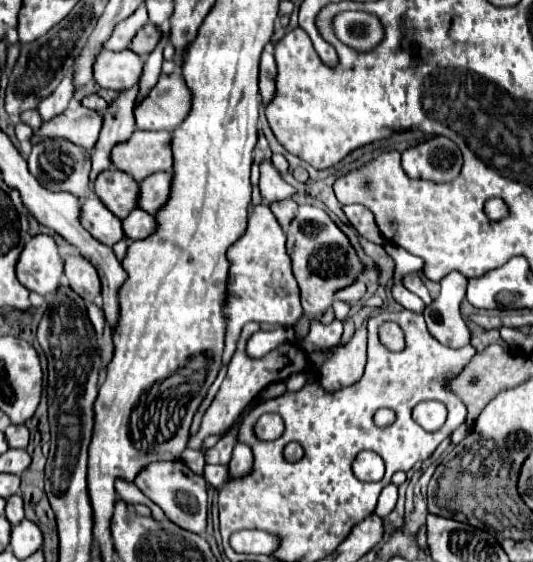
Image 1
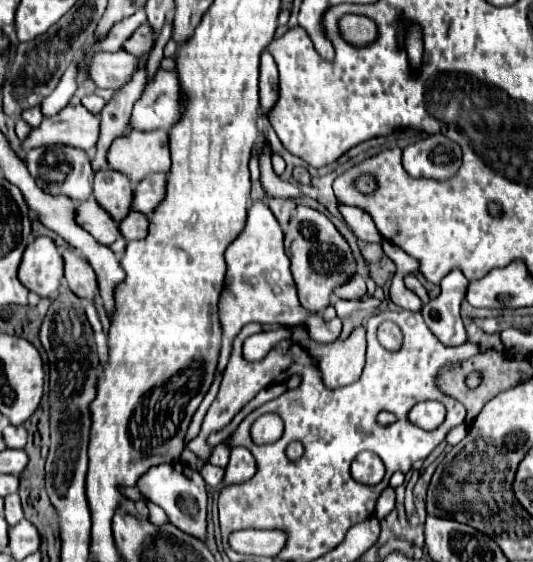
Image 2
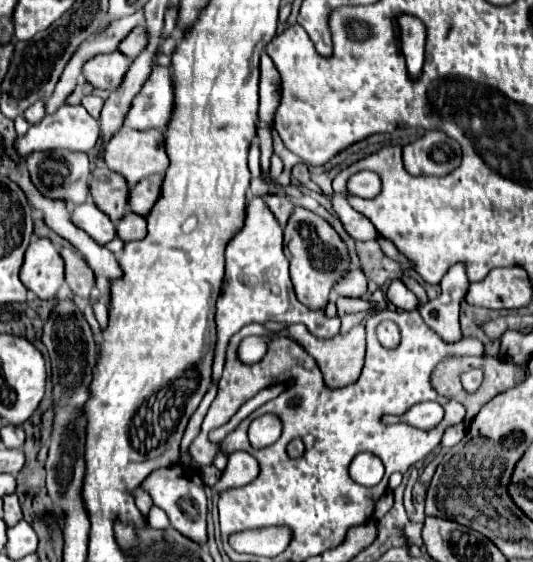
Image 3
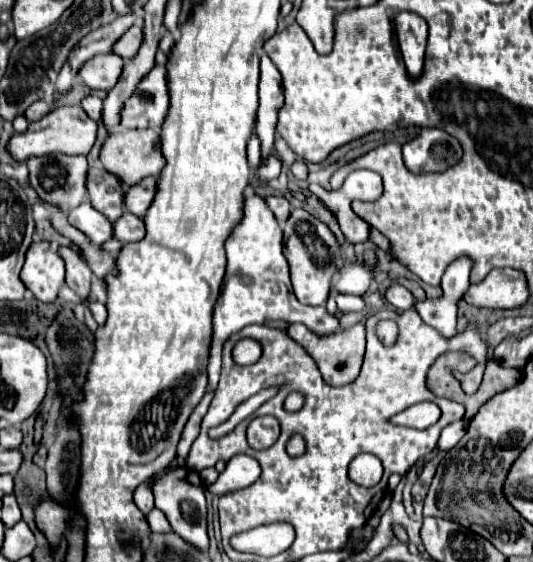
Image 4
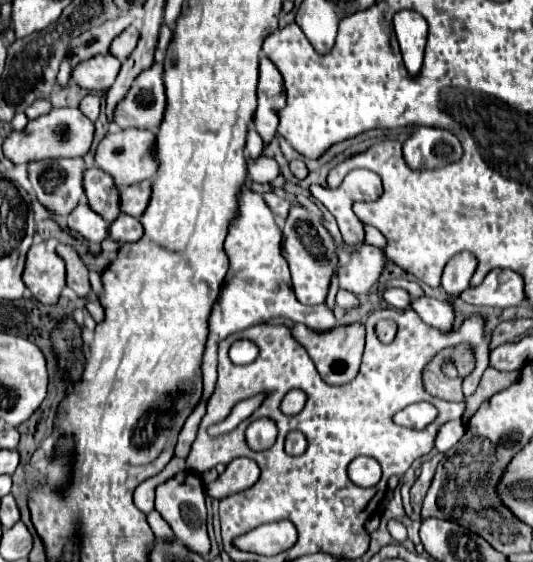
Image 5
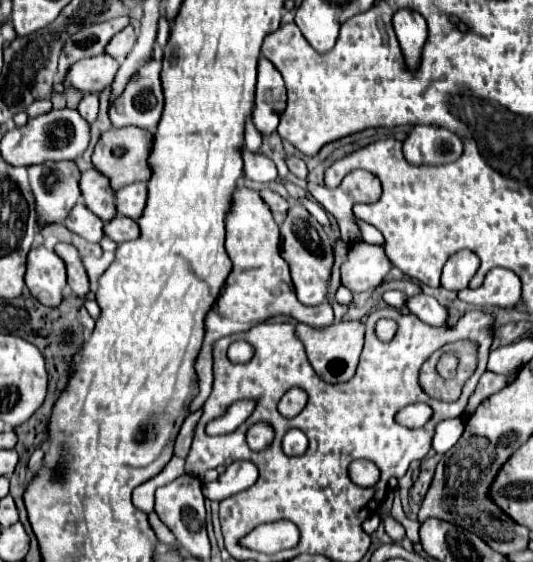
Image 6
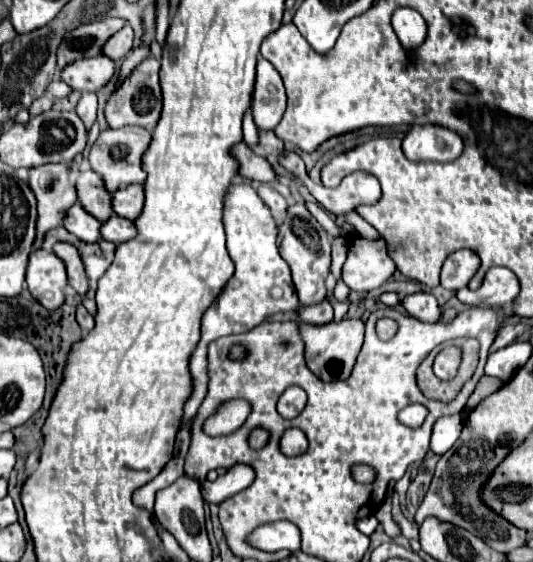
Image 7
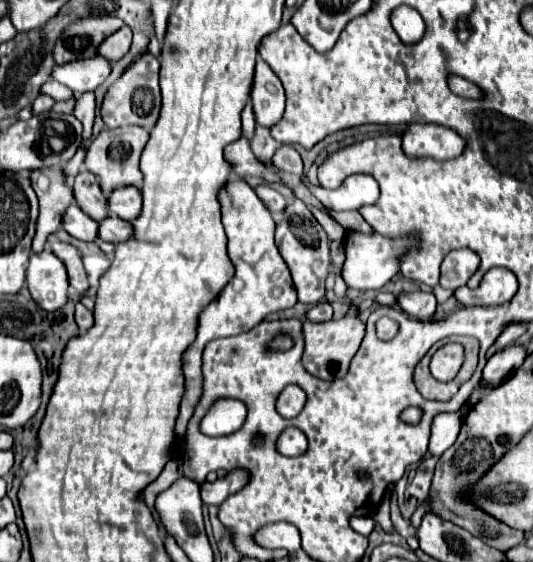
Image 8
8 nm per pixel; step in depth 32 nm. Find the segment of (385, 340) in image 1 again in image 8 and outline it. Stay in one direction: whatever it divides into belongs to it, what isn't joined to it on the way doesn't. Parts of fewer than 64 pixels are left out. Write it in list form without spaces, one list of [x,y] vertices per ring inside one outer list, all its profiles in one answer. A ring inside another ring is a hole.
[[[380,318],[376,324],[376,332],[378,332],[380,340],[392,340],[398,332],[398,324],[390,318]]]

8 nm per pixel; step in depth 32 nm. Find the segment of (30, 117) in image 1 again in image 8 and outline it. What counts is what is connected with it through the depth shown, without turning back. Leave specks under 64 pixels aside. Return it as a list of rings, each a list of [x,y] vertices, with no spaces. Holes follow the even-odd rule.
[[[38,96],[34,102],[32,102],[32,110],[34,110],[34,114],[40,114],[40,112],[48,112],[48,110],[52,110],[52,106],[54,106],[54,98],[50,98],[50,96]]]

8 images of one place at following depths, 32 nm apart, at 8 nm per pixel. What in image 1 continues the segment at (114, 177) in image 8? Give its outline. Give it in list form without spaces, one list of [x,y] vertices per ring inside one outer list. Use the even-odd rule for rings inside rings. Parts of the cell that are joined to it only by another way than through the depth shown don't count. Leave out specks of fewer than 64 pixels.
[[[136,130],[128,140],[112,148],[110,160],[118,170],[128,172],[136,182],[142,182],[154,172],[170,172],[170,134]]]

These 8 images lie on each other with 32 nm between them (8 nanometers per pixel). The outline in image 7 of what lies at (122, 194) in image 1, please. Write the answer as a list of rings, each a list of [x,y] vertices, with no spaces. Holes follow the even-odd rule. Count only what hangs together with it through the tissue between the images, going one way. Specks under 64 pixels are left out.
[[[84,170],[80,172],[78,180],[76,180],[76,190],[80,192],[80,204],[82,208],[96,216],[96,220],[104,222],[112,216],[112,208],[110,208],[110,196],[108,192],[104,190],[104,184],[102,184],[102,178],[92,172],[92,170]]]

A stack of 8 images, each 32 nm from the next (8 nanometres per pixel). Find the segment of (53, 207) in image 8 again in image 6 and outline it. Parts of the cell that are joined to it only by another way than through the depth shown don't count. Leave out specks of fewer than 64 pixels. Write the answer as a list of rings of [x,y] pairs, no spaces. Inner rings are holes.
[[[44,162],[38,166],[30,166],[28,174],[30,174],[30,186],[38,204],[38,212],[40,212],[40,228],[48,226],[48,224],[62,224],[68,216],[68,212],[72,210],[72,206],[80,200],[80,190],[78,190],[78,180],[74,178],[74,174],[78,172],[76,162]]]

